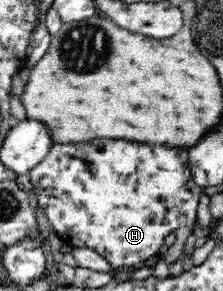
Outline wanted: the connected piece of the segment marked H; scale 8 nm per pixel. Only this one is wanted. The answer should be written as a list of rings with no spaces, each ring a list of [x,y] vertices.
[[[93,139],[91,141],[83,141],[79,143],[67,143],[63,145],[54,144],[46,155],[43,161],[40,161],[31,171],[28,171],[28,176],[31,185],[34,187],[34,193],[39,199],[39,206],[45,212],[48,222],[51,223],[52,229],[64,241],[65,244],[74,247],[91,247],[95,249],[101,257],[104,257],[113,268],[131,267],[131,265],[139,265],[143,261],[147,261],[153,255],[160,255],[165,249],[165,237],[169,233],[173,233],[177,227],[189,227],[194,225],[197,220],[197,208],[199,199],[205,189],[199,187],[192,178],[188,166],[189,148],[174,147],[165,145],[150,145],[142,142],[133,142],[123,139]]]

